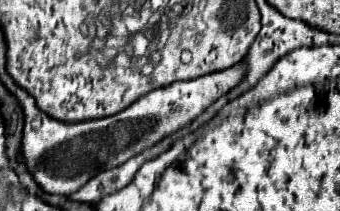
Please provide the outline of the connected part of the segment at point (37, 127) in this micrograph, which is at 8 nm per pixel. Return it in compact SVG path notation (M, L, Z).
M237 63L231 69L211 73L195 81L181 81L165 89L155 89L117 115L83 123L61 123L57 119L49 119L43 111L37 109L31 95L23 101L17 99L17 105L23 111L23 139L19 161L25 163L35 183L45 193L75 193L97 173L125 163L127 159L155 145L159 139L187 125L217 97L235 87L243 75L245 63Z

